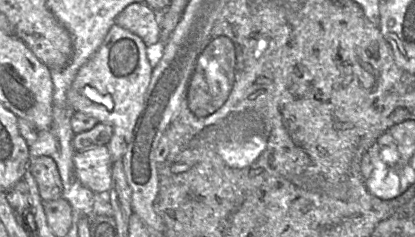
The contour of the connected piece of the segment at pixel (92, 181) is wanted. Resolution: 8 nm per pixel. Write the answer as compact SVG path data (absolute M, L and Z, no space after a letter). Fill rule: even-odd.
M106 145L76 152L73 162L83 186L95 194L110 191L113 160Z

